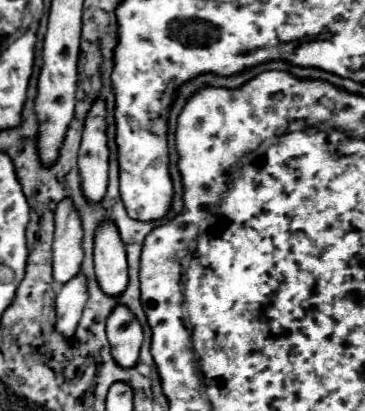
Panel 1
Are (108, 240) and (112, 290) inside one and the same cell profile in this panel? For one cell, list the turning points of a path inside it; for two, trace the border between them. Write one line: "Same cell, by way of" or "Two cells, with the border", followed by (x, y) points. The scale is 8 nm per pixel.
Same cell, by way of (111, 265)

